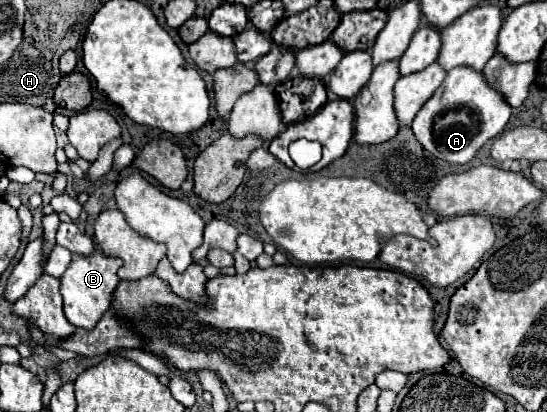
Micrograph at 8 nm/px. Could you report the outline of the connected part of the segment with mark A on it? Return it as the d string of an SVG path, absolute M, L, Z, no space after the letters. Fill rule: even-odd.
M453 68L451 72L447 72L443 84L435 90L435 94L417 112L411 130L419 144L439 160L445 160L449 164L467 164L487 140L503 132L509 116L509 104L485 82L483 72L475 72L471 68ZM461 108L473 112L475 120L447 120L449 112L459 112Z

